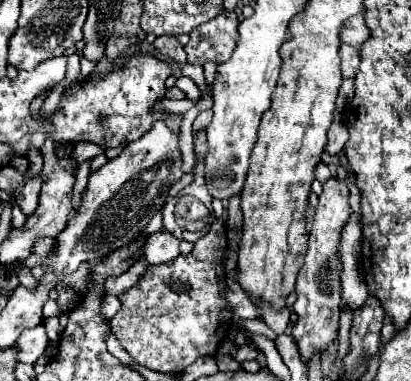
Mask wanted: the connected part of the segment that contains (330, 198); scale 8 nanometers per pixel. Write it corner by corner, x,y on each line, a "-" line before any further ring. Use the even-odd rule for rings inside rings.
330,176
324,184
324,190
320,194
320,204
316,210
316,216
312,220
312,230
308,232
308,252
306,262
300,268
296,276
296,294
298,300
294,304
294,312
298,316
298,322
292,330
292,336
300,348
300,354
304,358
304,364
310,362
310,356
316,352
324,352
338,336
338,320
340,320
340,234
346,228
348,220
352,216
352,210
348,206
348,184
344,180
338,180
338,176

